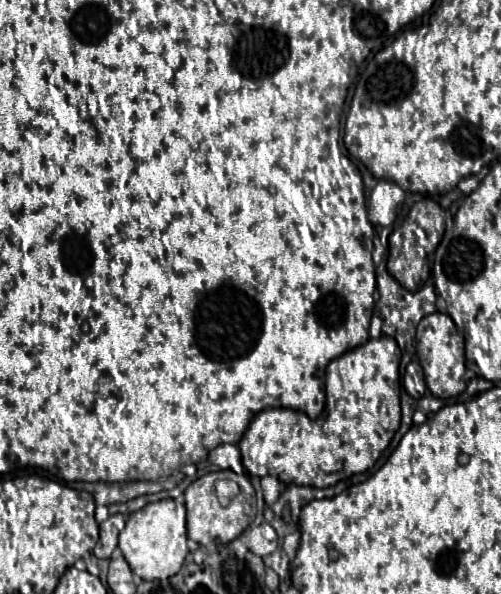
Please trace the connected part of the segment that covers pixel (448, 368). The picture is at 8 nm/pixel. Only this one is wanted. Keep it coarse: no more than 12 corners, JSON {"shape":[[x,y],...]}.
{"shape":[[449,314],[416,328],[416,354],[435,398],[466,389],[464,337]]}

